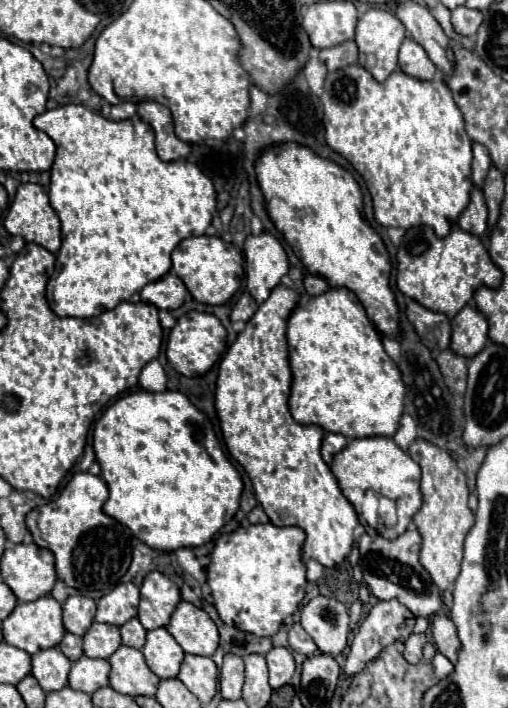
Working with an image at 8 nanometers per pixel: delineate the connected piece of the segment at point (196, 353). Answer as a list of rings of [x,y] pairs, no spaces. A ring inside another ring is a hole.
[[[192,310],[184,314],[172,328],[168,336],[166,356],[176,372],[192,378],[192,376],[204,376],[222,358],[224,350],[226,350],[226,330],[220,324],[220,320],[212,314]]]

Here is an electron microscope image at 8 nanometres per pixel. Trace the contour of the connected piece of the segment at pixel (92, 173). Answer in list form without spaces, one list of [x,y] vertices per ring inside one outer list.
[[[66,104],[66,106],[60,106],[60,108],[54,108],[54,110],[46,110],[44,114],[36,116],[34,118],[34,126],[42,132],[46,132],[54,144],[56,144],[56,160],[52,164],[52,180],[50,180],[50,190],[48,190],[48,196],[50,196],[50,204],[52,208],[56,210],[56,214],[60,216],[60,222],[62,222],[62,248],[60,252],[56,254],[56,270],[48,282],[48,290],[46,290],[46,298],[48,298],[48,304],[50,308],[58,314],[58,316],[76,316],[76,318],[92,318],[92,316],[98,316],[106,310],[112,310],[114,306],[118,306],[120,302],[124,300],[130,300],[130,296],[138,290],[142,290],[142,286],[146,286],[148,282],[154,282],[158,278],[162,278],[170,268],[172,268],[172,262],[170,262],[170,256],[172,256],[172,250],[184,240],[184,238],[190,238],[190,236],[200,236],[206,232],[206,228],[210,226],[212,222],[212,216],[214,216],[214,210],[216,210],[216,192],[214,192],[214,184],[210,182],[210,178],[206,178],[200,168],[188,160],[174,160],[174,162],[162,162],[156,154],[156,148],[154,148],[154,130],[142,122],[138,116],[134,118],[128,118],[128,120],[120,120],[120,122],[114,122],[114,120],[108,120],[104,116],[100,116],[98,112],[92,112],[88,110],[86,106],[82,104]]]

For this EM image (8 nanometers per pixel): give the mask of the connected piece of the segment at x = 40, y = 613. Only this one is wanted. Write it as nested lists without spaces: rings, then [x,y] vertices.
[[[42,596],[34,602],[18,602],[14,612],[2,622],[4,640],[16,648],[26,650],[28,654],[36,654],[44,648],[54,648],[64,638],[62,626],[62,606],[52,596]]]

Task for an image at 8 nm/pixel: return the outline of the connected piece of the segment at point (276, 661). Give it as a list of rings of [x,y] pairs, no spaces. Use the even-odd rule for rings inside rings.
[[[272,648],[266,654],[268,670],[270,670],[270,686],[280,688],[290,682],[294,674],[294,658],[288,648]]]

